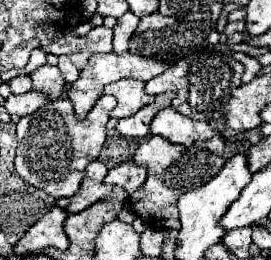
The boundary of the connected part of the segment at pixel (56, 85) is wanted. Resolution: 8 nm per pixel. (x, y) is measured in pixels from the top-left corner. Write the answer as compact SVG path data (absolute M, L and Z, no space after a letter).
M43 65L37 71L33 71L29 77L33 79L33 91L47 93L47 97L51 97L51 101L61 99L65 79L61 77L61 73L59 73L57 67Z

